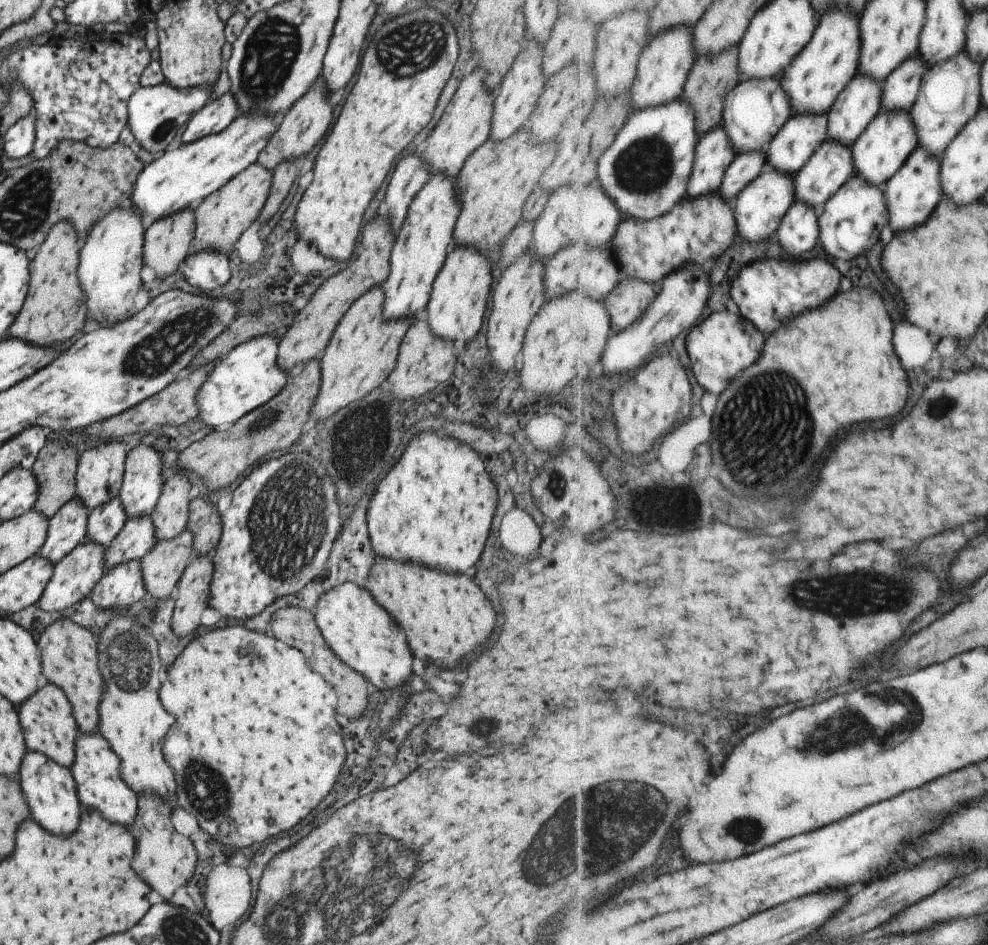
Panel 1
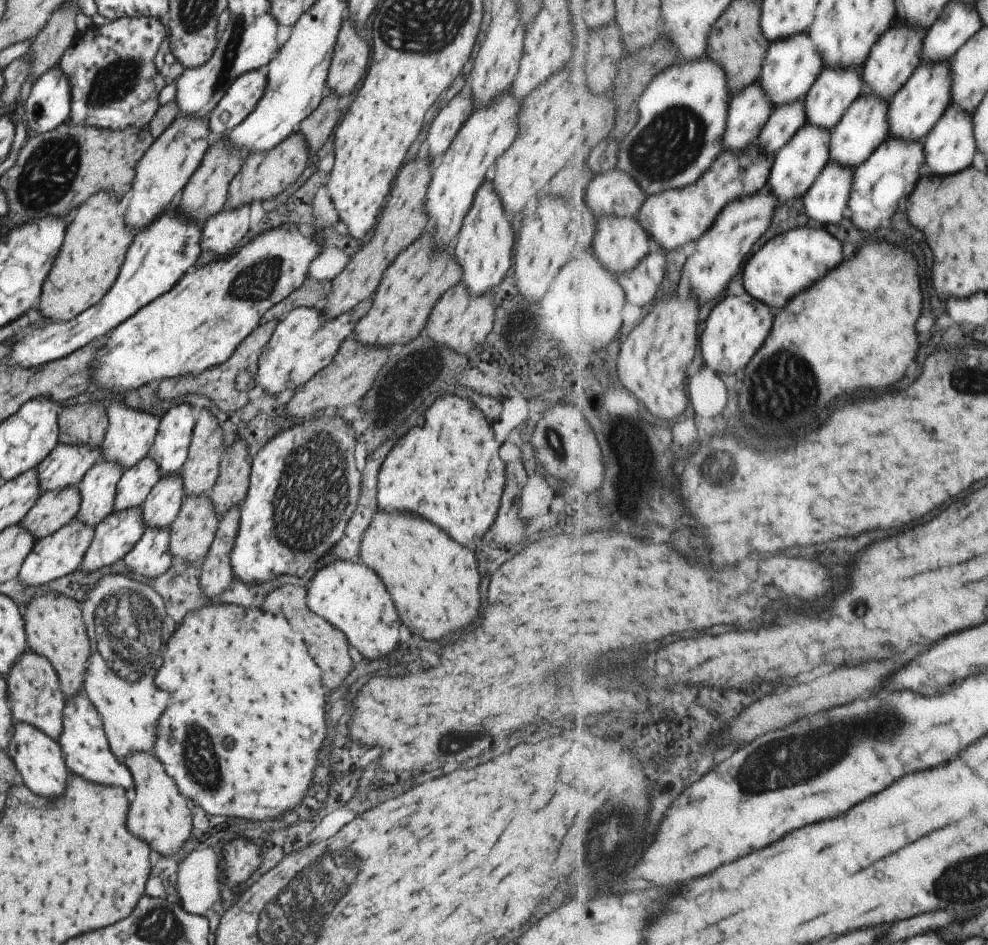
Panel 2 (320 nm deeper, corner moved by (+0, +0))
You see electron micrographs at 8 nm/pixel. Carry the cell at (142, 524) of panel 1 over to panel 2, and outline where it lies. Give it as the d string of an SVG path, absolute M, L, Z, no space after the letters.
M179 474L162 476L140 504L147 527L168 527L177 516L184 498L184 488Z

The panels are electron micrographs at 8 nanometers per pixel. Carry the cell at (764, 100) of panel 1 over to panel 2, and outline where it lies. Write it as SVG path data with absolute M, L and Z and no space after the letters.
M809 32L799 33L770 44L770 52L764 62L759 82L764 86L774 108L777 108L796 100L805 100L813 83L826 66Z

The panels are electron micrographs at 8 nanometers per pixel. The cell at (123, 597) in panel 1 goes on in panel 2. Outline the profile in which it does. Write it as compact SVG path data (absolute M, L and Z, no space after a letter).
M147 527L141 538L122 558L126 569L147 578L155 578L163 574L174 561L169 552L169 541L168 527Z

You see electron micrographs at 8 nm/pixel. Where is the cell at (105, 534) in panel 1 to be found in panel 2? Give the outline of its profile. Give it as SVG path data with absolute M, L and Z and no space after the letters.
M149 454L126 468L116 484L113 511L140 506L153 485L160 479L157 463Z

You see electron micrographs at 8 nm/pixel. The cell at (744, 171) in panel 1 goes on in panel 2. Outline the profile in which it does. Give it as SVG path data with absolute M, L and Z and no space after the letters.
M805 100L779 105L758 138L766 153L777 154L808 123Z

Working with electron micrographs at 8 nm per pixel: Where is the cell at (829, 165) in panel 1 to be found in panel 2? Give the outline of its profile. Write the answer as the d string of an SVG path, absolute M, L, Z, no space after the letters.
M865 90L865 94L846 110L839 124L832 130L831 161L856 169L889 139L891 137L890 102L891 100Z

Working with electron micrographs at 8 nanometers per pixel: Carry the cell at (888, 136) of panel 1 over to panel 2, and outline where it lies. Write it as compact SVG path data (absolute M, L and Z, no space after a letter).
M923 61L903 88L891 98L889 116L891 136L908 141L925 140L953 103L952 84L950 62Z

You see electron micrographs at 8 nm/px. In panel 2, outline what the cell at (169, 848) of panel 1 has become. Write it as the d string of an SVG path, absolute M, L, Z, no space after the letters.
M153 752L129 753L122 763L130 770L133 779L133 800L127 812L127 830L145 840L157 854L173 854L192 833L192 816L185 797L179 794L174 780L166 773L161 761Z

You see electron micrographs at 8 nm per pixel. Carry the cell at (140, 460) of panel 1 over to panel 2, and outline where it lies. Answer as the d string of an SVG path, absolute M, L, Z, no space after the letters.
M181 403L171 406L159 418L149 456L157 463L160 478L177 473L185 462L196 410L189 404Z

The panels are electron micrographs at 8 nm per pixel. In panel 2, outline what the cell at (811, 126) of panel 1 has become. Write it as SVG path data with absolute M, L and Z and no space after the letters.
M826 66L813 83L806 102L806 117L808 123L822 126L832 131L843 118L846 110L867 90L863 76L863 66L859 67L835 67Z

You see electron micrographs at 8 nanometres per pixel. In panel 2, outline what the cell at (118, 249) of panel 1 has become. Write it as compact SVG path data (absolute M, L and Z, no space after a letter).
M176 115L173 121L153 141L143 153L134 168L131 196L124 208L124 225L133 232L150 225L171 202L175 202L189 177L202 161L211 142L207 118L181 117Z

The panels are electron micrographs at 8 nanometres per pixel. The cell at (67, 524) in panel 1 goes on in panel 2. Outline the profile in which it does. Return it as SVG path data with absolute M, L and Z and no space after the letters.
M99 459L78 482L80 507L75 516L88 525L95 526L113 508L116 484L124 468L116 462Z

